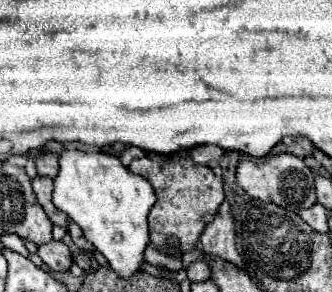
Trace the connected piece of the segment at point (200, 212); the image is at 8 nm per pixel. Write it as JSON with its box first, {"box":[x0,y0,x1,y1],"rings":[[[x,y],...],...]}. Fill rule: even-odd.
{"box":[128,155,224,259],"rings":[[[176,155],[170,161],[142,157],[134,159],[128,165],[128,169],[146,177],[152,183],[158,197],[158,201],[148,213],[150,243],[160,253],[182,259],[188,251],[192,251],[198,245],[204,227],[214,219],[214,213],[224,201],[222,179],[210,167],[194,163],[190,155]]]}

